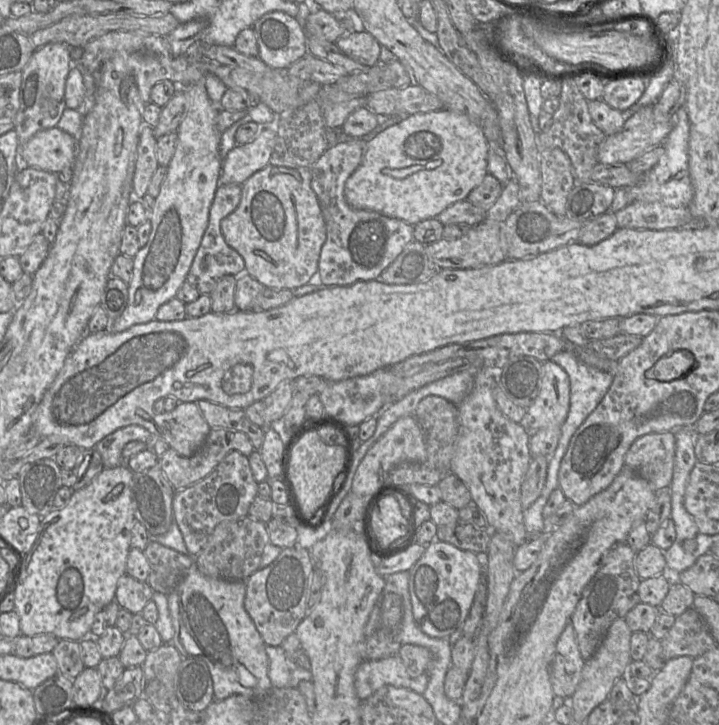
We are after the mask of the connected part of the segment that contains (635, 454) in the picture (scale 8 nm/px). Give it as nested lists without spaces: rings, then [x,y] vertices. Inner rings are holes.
[[[673,431],[649,433],[637,438],[625,455],[625,468],[648,481],[655,492],[672,482],[676,439]]]

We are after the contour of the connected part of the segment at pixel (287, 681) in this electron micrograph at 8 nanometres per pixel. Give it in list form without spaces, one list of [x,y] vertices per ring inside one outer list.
[[[266,645],[265,650],[269,659],[268,676],[272,687],[297,688],[301,681],[312,681],[309,670],[300,666],[294,671],[289,669],[287,654],[281,646]]]

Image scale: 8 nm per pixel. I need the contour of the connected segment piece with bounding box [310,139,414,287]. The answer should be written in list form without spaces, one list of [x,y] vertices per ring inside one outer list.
[[[352,139],[330,146],[310,168],[311,187],[318,198],[327,230],[316,277],[323,287],[377,280],[414,239],[414,226],[378,212],[354,209],[346,201],[345,183],[361,164],[366,143],[364,139]]]

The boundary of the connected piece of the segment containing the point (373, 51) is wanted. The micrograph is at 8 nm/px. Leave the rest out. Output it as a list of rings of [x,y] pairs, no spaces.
[[[367,31],[346,32],[335,44],[345,55],[364,67],[379,63],[381,44]]]

